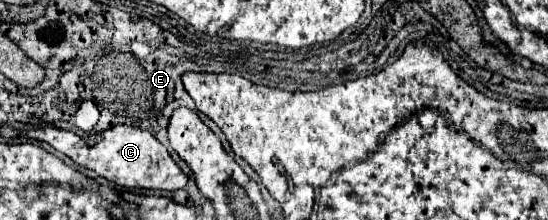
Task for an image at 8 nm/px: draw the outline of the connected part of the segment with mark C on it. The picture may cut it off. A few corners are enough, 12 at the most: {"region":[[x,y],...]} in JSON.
{"region":[[115,125],[93,141],[35,129],[77,165],[125,189],[175,191],[187,175],[151,131]]}

